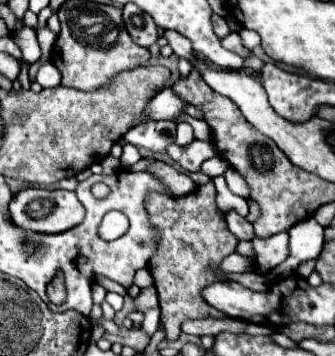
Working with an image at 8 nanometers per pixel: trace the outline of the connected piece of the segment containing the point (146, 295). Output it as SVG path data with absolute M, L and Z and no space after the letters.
M154 287L140 289L140 293L134 297L134 307L140 313L146 313L148 309L154 309L156 305L158 305L158 295L156 295L156 289Z

